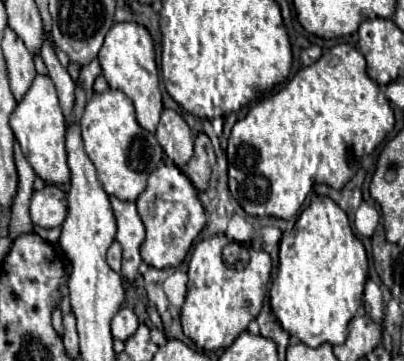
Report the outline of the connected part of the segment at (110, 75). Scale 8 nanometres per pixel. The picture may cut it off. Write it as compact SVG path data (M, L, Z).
M114 23L110 31L106 33L104 45L98 53L98 61L102 67L102 75L106 77L110 89L124 91L136 107L136 119L142 125L142 129L154 133L160 121L160 113L162 113L162 95L158 87L154 45L152 45L152 37L146 31L146 27L138 23Z

